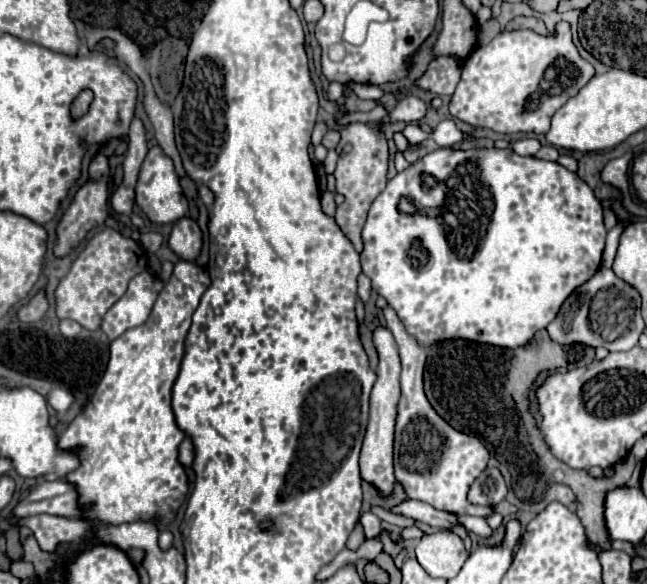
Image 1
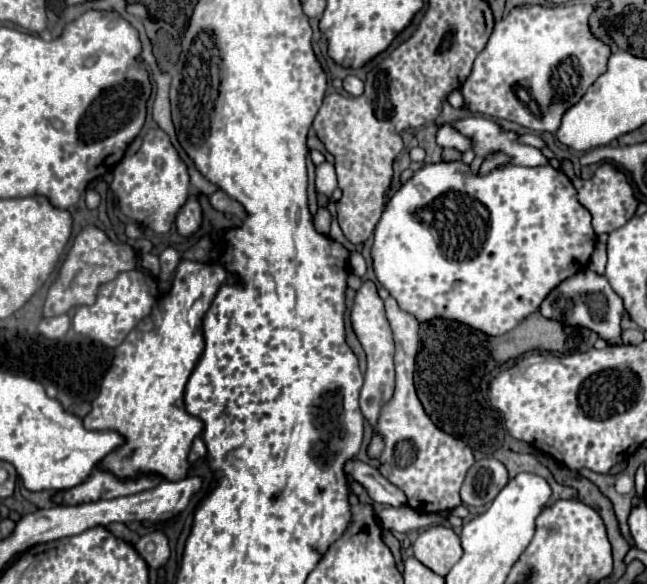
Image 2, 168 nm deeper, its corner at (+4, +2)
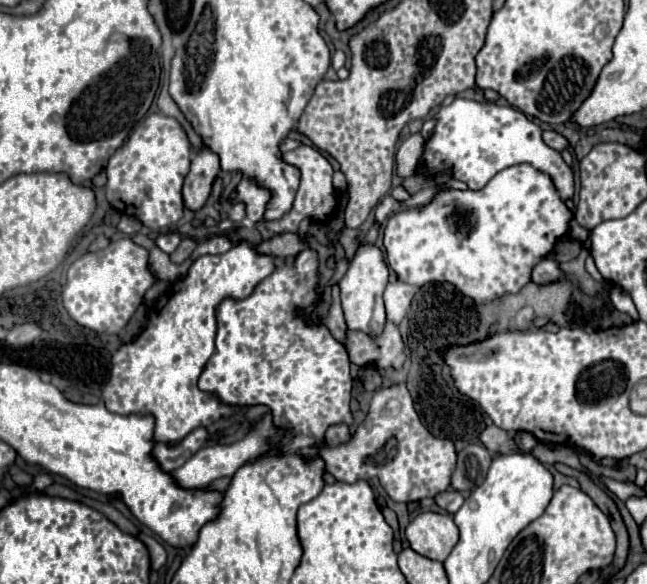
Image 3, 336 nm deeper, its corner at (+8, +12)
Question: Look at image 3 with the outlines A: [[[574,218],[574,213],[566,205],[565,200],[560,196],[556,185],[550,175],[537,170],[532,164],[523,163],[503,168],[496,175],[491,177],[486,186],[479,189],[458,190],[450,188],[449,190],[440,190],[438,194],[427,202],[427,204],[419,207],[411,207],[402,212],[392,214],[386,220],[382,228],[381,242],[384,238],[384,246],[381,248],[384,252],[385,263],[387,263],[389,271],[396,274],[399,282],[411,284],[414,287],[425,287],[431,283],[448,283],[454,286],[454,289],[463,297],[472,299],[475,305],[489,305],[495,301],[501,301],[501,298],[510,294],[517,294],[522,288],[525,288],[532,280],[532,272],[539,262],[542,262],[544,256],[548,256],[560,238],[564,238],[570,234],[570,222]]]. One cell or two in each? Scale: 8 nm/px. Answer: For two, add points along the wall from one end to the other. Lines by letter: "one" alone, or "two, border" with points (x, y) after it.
A: one

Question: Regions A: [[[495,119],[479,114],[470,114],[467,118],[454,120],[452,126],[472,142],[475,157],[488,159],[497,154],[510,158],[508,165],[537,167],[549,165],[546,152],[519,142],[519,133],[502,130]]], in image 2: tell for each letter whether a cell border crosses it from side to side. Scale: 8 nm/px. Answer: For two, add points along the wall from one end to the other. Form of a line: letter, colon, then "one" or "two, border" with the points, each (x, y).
A: one

